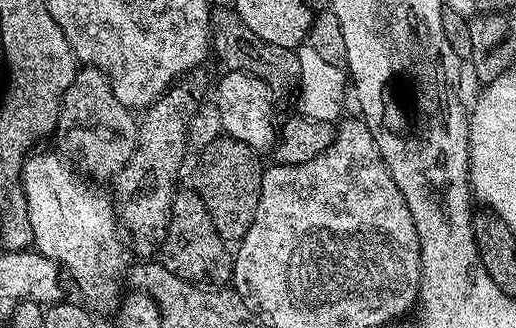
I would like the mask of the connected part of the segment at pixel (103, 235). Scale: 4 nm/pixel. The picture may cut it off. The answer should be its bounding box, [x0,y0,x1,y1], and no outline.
[21,153,131,311]

